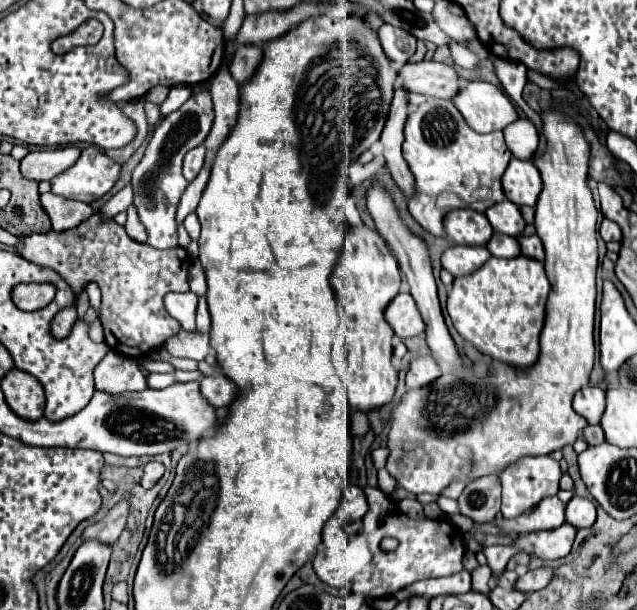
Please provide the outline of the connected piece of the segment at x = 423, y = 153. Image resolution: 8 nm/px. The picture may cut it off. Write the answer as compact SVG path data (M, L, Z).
M428 98L424 104L418 106L418 110L408 114L402 152L416 180L416 192L414 198L408 200L408 210L414 220L434 236L444 236L442 218L450 210L448 206L436 206L442 192L454 192L460 198L462 208L470 208L476 212L486 212L490 206L504 200L500 178L512 154L504 144L502 132L474 132L450 100Z

